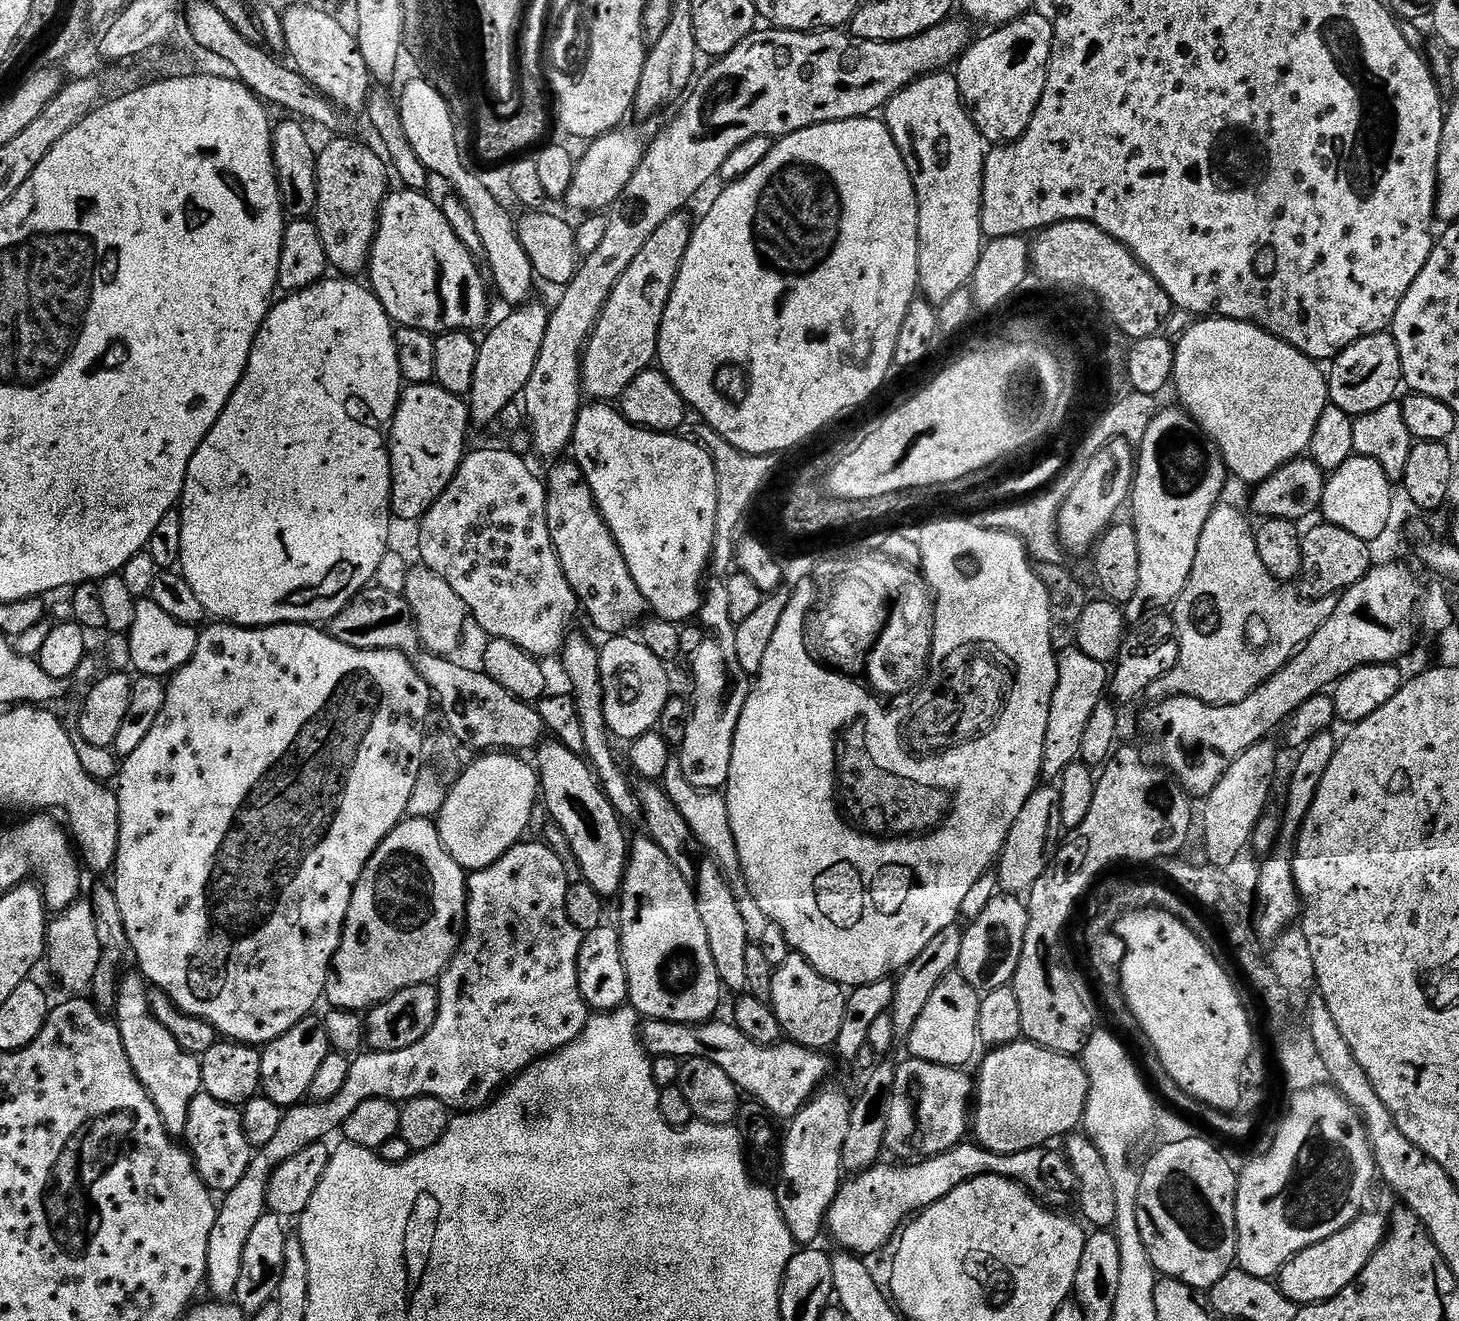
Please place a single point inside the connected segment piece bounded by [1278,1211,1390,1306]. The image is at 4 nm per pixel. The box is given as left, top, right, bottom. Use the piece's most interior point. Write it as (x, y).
(1313, 1276)

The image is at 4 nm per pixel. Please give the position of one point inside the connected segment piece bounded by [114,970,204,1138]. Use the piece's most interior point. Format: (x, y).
(172, 1077)

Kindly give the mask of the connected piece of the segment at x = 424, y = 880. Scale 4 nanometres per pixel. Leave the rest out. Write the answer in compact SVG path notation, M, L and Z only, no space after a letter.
M405 818L398 827L390 830L376 847L362 878L358 878L350 898L340 948L332 960L332 971L324 987L327 1003L345 1012L363 1013L376 1004L386 1002L398 990L432 984L460 949L464 929L468 922L468 882L466 872L447 852L439 836L437 825L431 819Z

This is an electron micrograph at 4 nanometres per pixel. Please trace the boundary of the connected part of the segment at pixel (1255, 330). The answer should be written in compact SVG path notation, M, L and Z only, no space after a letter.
M1200 318L1192 324L1180 336L1180 341L1175 341L1174 366L1172 370L1171 387L1176 387L1176 396L1179 407L1183 408L1216 446L1217 452L1224 459L1224 466L1233 477L1237 476L1244 484L1255 486L1261 484L1270 474L1274 474L1283 464L1291 460L1303 457L1310 446L1310 438L1314 434L1314 426L1318 426L1318 418L1322 418L1322 410L1328 407L1328 377L1325 369L1317 361L1312 360L1306 354L1302 354L1294 346L1290 346L1284 340L1279 340L1274 334L1270 334L1264 328L1256 324L1250 324L1246 320L1226 320L1223 318Z

